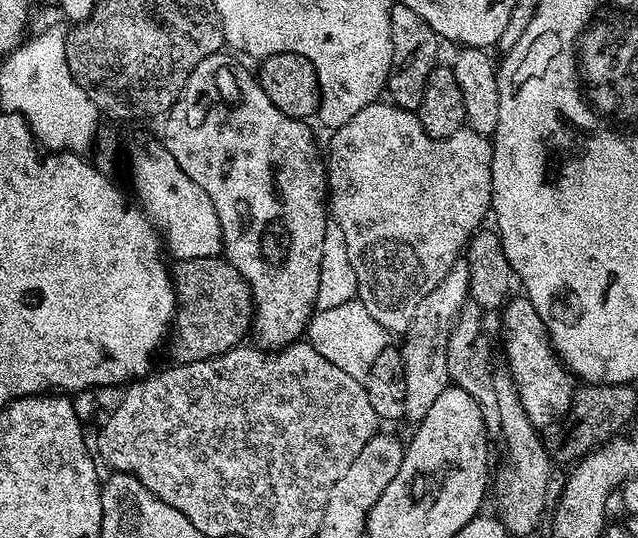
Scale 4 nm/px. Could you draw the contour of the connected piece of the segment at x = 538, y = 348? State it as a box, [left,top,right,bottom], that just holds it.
[500,294,575,430]

